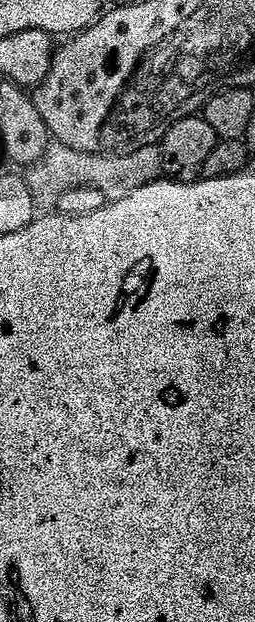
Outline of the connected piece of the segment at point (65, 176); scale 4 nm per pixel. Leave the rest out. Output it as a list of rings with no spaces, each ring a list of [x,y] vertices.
[[[56,143],[45,151],[44,158],[27,170],[26,180],[37,206],[49,205],[52,207],[55,206],[56,200],[62,195],[66,195],[66,191],[83,185],[92,185],[96,189],[105,191],[124,188],[124,190],[131,191],[150,181],[157,180],[161,176],[163,163],[163,152],[156,147],[140,149],[137,153],[127,155],[112,155],[105,160],[99,153],[85,154]]]

